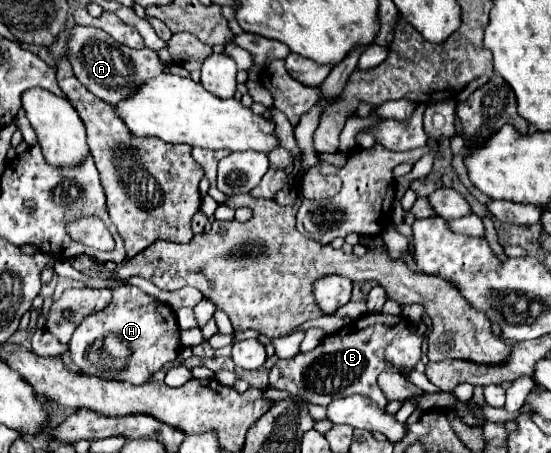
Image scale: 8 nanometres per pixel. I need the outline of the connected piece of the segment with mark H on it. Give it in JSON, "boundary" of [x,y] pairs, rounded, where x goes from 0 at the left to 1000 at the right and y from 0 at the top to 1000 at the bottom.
{"boundary":[[[211,631],[200,640],[200,671],[160,698],[131,737],[123,759],[131,799],[152,826],[189,830],[214,826],[214,839],[258,848],[276,834],[283,817],[316,799],[327,781],[327,724],[316,684],[287,658],[258,645],[247,631]]]}

